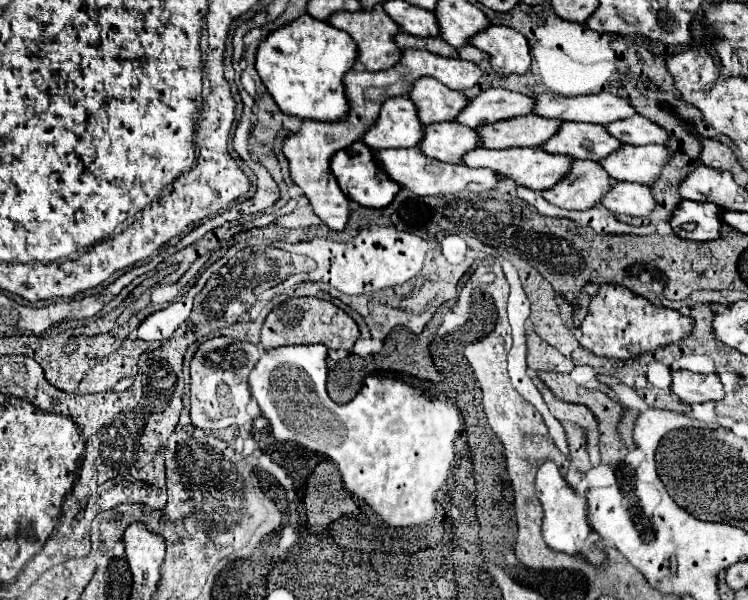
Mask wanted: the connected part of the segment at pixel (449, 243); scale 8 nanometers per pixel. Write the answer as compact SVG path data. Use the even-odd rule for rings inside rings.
M444 236L440 240L440 248L450 264L460 264L460 260L464 260L466 250L468 250L466 242L460 236Z

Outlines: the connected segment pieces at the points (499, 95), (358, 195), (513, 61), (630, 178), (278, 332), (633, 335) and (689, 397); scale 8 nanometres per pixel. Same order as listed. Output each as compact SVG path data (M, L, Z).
M488 88L482 90L478 96L470 98L466 108L460 112L460 116L456 116L454 122L468 128L478 128L484 124L492 124L512 116L524 116L530 112L532 112L530 96L504 88Z
M360 140L356 144L350 144L348 148L342 148L340 152L336 152L332 156L330 170L336 176L342 192L350 200L354 200L366 208L386 208L398 192L396 184L392 184L388 180L388 176L384 176L384 172L380 172L380 168L376 168L376 162L372 160L372 150Z
M490 24L470 38L470 44L486 52L488 64L498 74L524 74L530 68L530 50L528 40L508 26Z
M624 144L598 164L614 180L652 184L652 180L656 180L660 168L664 166L664 160L668 160L668 148L662 148L658 144L648 146Z
M292 298L268 314L262 328L262 346L270 350L288 344L324 344L330 350L352 350L358 336L356 322L332 302L318 298Z
M600 284L594 294L590 294L588 314L580 324L582 338L580 344L598 356L628 360L642 352L652 352L670 342L682 340L692 332L692 318L682 316L676 310L654 306L640 294L620 286L620 284Z
M688 370L674 372L672 392L686 404L716 402L724 398L724 388L716 374L696 374Z

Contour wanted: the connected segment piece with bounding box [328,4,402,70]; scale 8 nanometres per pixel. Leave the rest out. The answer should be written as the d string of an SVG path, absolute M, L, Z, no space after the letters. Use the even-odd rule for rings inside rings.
M378 4L376 8L372 10L358 10L358 12L334 12L328 20L334 28L338 30L344 30L352 36L352 40L356 42L356 48L358 48L358 60L364 64L366 70L386 70L386 68L392 68L400 56L402 56L402 50L394 44L392 36L396 32L400 32L398 24L392 22L392 18L384 12L384 8Z

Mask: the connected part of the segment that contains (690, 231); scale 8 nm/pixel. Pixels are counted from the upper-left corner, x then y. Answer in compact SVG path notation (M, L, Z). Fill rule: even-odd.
M682 200L672 212L668 222L676 236L686 240L706 242L720 238L720 228L722 228L720 212L724 210L716 208L714 204Z

